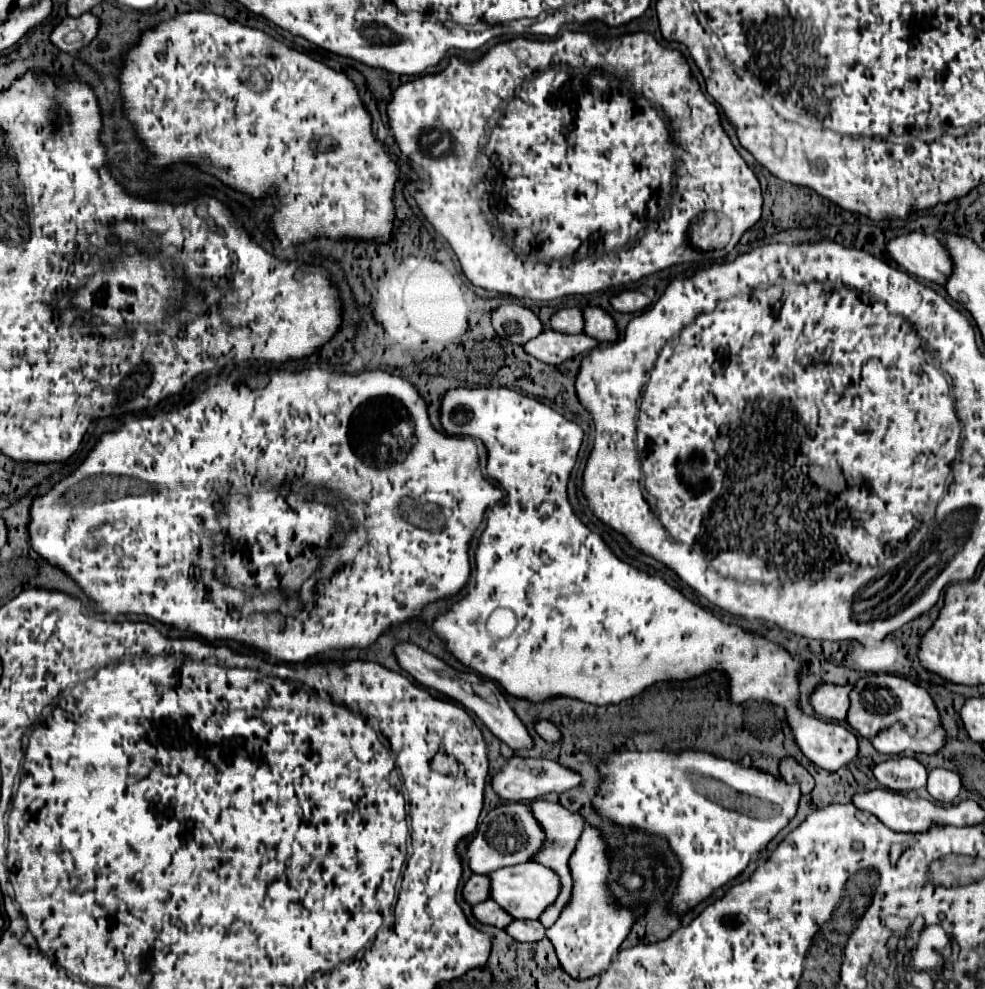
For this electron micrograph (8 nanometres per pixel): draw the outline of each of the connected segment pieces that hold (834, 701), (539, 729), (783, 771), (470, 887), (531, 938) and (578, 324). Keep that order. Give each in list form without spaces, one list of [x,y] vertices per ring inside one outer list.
[[[822,685],[818,687],[812,697],[810,703],[816,709],[816,713],[820,713],[822,717],[828,719],[836,719],[836,721],[846,721],[848,717],[848,695],[852,691],[852,685]]]
[[[540,721],[540,723],[536,725],[536,733],[538,733],[542,739],[550,741],[550,743],[562,741],[562,733],[560,733],[550,721]]]
[[[784,759],[784,761],[780,763],[780,775],[782,775],[782,779],[784,779],[786,783],[790,783],[790,785],[792,785],[792,783],[798,783],[802,795],[812,793],[812,789],[814,789],[814,779],[812,779],[812,775],[810,775],[802,765],[798,765],[794,759]]]
[[[472,875],[466,885],[464,885],[464,899],[470,905],[478,905],[482,901],[488,899],[488,891],[490,891],[490,879],[488,875]]]
[[[512,921],[506,927],[506,931],[516,941],[526,941],[526,943],[542,941],[546,937],[546,927],[540,921]]]
[[[572,307],[572,309],[560,309],[552,315],[550,325],[554,331],[560,333],[584,333],[584,315],[580,307]]]

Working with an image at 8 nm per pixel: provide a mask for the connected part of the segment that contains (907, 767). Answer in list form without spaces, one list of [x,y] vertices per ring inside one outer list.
[[[894,757],[874,767],[874,777],[878,783],[896,793],[918,791],[926,787],[926,775],[926,767],[914,757]]]

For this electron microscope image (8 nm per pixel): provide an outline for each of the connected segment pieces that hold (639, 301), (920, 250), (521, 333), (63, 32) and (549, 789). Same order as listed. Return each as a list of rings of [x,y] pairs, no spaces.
[[[622,291],[620,295],[612,297],[610,303],[620,313],[640,313],[640,311],[644,311],[652,303],[652,299],[646,297],[640,291]]]
[[[900,235],[888,243],[888,251],[900,267],[920,279],[946,285],[948,275],[952,273],[950,251],[934,235]]]
[[[516,303],[500,305],[492,313],[492,325],[500,337],[506,337],[508,341],[518,345],[528,343],[546,329],[532,309]]]
[[[84,13],[80,17],[66,17],[54,27],[50,41],[64,53],[78,53],[86,47],[100,29],[100,19],[94,13]]]
[[[512,757],[506,767],[492,779],[492,787],[494,791],[502,797],[502,799],[510,799],[510,801],[532,801],[538,799],[540,795],[548,795],[548,793],[564,793],[568,789],[574,789],[582,785],[582,777],[580,773],[556,763],[556,761],[548,761],[548,759],[524,759],[524,757]]]

